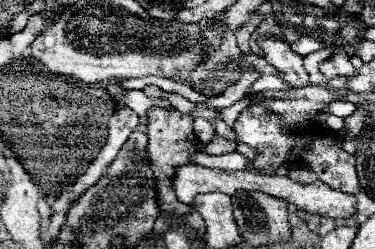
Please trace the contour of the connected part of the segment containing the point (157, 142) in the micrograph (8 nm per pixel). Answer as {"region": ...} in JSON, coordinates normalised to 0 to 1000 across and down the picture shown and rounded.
{"region":[[[405,430],[395,454],[395,631],[400,631],[400,663],[405,687],[421,719],[421,823],[427,823],[427,863],[469,863],[485,871],[496,855],[507,855],[517,831],[512,823],[491,823],[485,807],[475,807],[469,775],[459,775],[459,743],[448,743],[448,711],[459,711],[459,679],[469,679],[469,663],[501,663],[512,655],[512,622],[528,606],[523,598],[523,550],[517,550],[517,518],[512,518],[512,470],[491,462],[469,438],[427,438],[427,430]]]}

